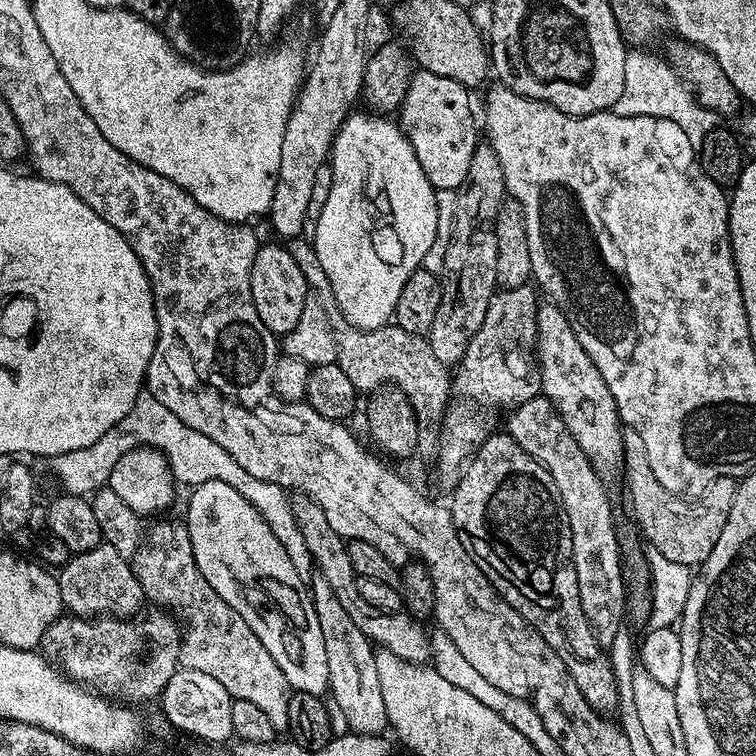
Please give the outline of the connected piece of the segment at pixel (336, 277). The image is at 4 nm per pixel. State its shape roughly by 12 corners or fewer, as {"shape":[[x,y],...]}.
{"shape":[[345,117],[314,247],[341,314],[393,319],[438,230],[399,123]]}

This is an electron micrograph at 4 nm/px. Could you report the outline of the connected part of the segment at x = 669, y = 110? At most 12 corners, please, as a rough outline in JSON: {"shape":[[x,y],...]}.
{"shape":[[625,53],[620,117],[674,121],[694,144],[718,116],[668,61]]}

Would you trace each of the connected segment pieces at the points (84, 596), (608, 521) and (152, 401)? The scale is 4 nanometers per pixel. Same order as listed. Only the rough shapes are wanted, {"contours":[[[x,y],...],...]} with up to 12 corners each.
{"contours":[[[103,542],[59,569],[65,609],[132,618],[146,604],[129,557]],[[539,394],[508,435],[554,478],[578,598],[600,645],[622,628],[624,568],[605,483]],[[141,394],[94,446],[50,464],[90,498],[124,454],[164,453],[177,485],[234,486],[266,518],[294,574],[314,575],[289,493]]]}

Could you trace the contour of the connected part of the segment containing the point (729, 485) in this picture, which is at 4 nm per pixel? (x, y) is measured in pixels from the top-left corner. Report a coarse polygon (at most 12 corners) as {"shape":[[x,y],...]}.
{"shape":[[623,429],[622,480],[636,524],[673,562],[703,564],[738,487],[673,496]]}

